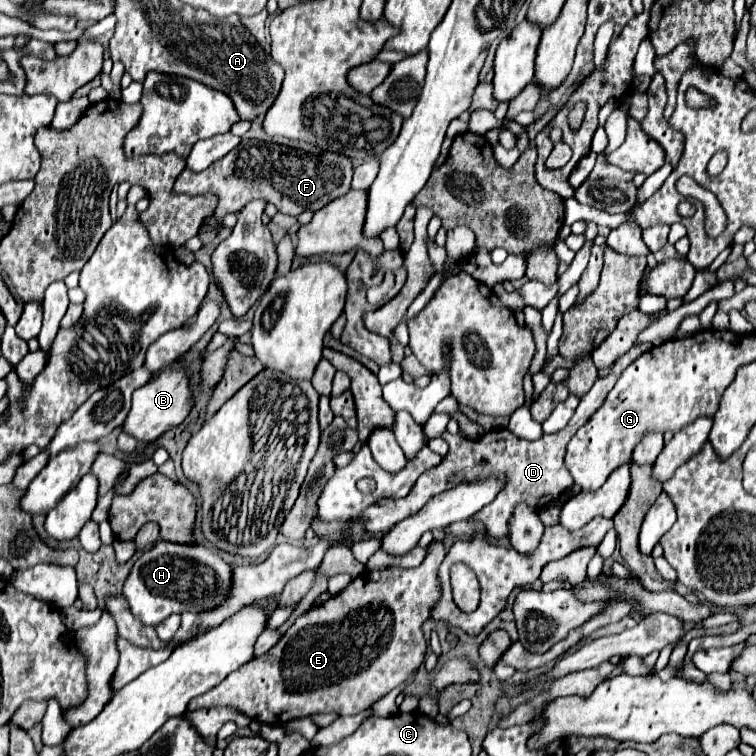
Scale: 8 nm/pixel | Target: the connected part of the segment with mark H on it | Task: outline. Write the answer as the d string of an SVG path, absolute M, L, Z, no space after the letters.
M159 540L135 560L125 580L123 594L127 594L125 598L137 620L147 626L157 626L171 614L181 614L185 610L203 612L221 604L229 590L229 576L231 566L205 546L183 546Z

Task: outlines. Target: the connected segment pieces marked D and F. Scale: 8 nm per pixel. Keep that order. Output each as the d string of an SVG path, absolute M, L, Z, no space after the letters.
M641 344L631 348L623 358L615 360L613 364L613 372L607 376L607 380L595 380L593 388L581 398L573 418L569 420L569 424L555 434L543 436L539 440L521 440L517 436L513 436L507 428L501 430L493 430L487 432L485 436L481 436L479 440L465 440L461 436L443 432L441 438L449 444L449 454L443 458L441 466L425 472L417 484L413 486L411 494L399 500L379 500L377 504L371 504L369 508L365 508L357 520L361 520L365 524L365 532L373 534L381 534L387 528L393 528L393 524L405 520L405 516L413 516L421 510L421 506L425 506L429 502L429 498L441 494L445 488L453 488L453 484L459 484L461 480L479 480L481 476L491 476L493 472L509 472L509 486L505 486L505 492L497 494L497 500L493 500L493 504L485 506L477 516L473 516L471 520L479 522L489 536L501 540L507 536L507 526L509 526L509 518L513 514L513 508L517 502L527 502L531 508L539 508L539 506L547 506L551 500L555 500L557 496L561 496L565 490L569 490L573 486L573 478L569 474L569 470L565 468L565 448L569 438L577 432L577 428L581 428L583 424L587 424L587 420L597 412L597 408L601 408L601 404L605 402L609 390L613 388L613 384L617 382L617 376L635 360L639 358L643 352L649 350L649 344Z
M243 138L233 152L217 160L217 164L211 164L207 170L192 172L185 168L175 181L174 190L190 195L213 192L219 198L215 216L237 214L239 210L243 210L245 204L257 198L269 200L277 206L281 214L299 216L305 210L317 212L335 198L347 194L351 190L351 178L353 162L345 154L329 150L313 154L309 150L299 150L291 146L283 148L275 142L267 144L263 140Z

